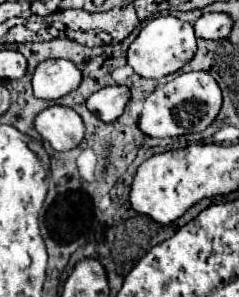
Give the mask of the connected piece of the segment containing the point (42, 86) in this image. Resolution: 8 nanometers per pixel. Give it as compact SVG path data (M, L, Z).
M45 60L33 72L33 92L43 100L59 100L81 84L81 70L71 60Z

